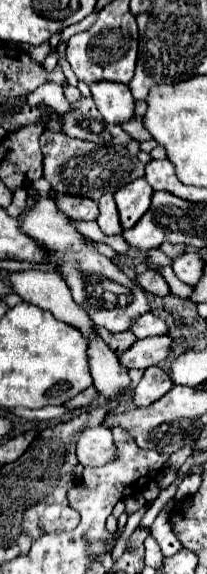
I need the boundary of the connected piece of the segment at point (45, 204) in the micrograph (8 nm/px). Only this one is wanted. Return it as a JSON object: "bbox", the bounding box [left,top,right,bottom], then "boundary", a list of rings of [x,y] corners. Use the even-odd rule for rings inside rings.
{"bbox":[22,178,150,332],"boundary":[[[40,178],[38,182],[34,182],[32,188],[40,192],[40,200],[24,218],[22,230],[28,236],[38,238],[38,242],[42,242],[52,252],[48,262],[62,268],[62,272],[66,276],[66,284],[72,290],[74,300],[86,310],[86,314],[90,316],[94,326],[98,326],[98,328],[102,326],[110,332],[130,330],[130,322],[134,322],[134,318],[140,318],[142,314],[150,312],[146,292],[134,280],[130,280],[116,264],[112,264],[110,258],[98,254],[94,248],[90,248],[82,242],[82,234],[78,234],[78,230],[74,230],[68,224],[68,216],[58,212],[54,200],[50,198],[52,188],[46,182],[46,178]],[[122,288],[126,288],[130,292],[130,296],[122,296],[124,294]]]}

